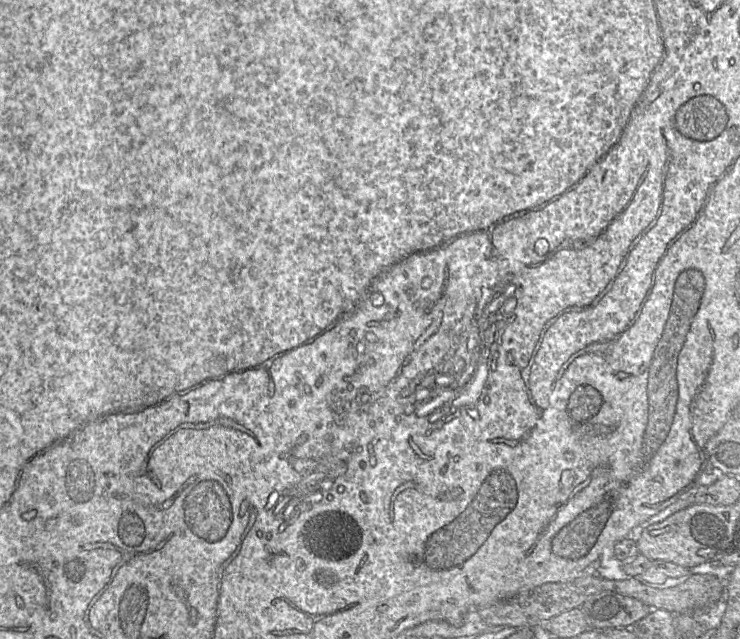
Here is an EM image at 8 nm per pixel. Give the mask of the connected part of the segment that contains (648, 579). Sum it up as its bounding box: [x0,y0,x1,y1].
[638,560,690,589]

